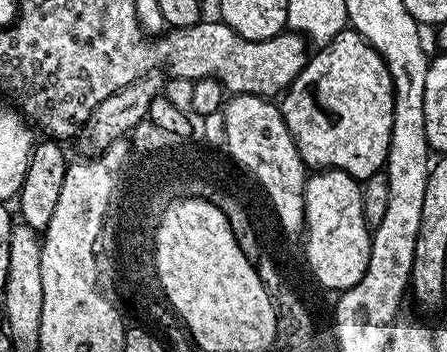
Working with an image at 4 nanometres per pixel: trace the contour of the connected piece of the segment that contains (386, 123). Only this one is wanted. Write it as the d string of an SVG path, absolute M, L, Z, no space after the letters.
M344 29L310 56L281 99L283 120L299 155L311 169L344 171L364 180L384 170L393 133L393 81L383 58L353 29Z

